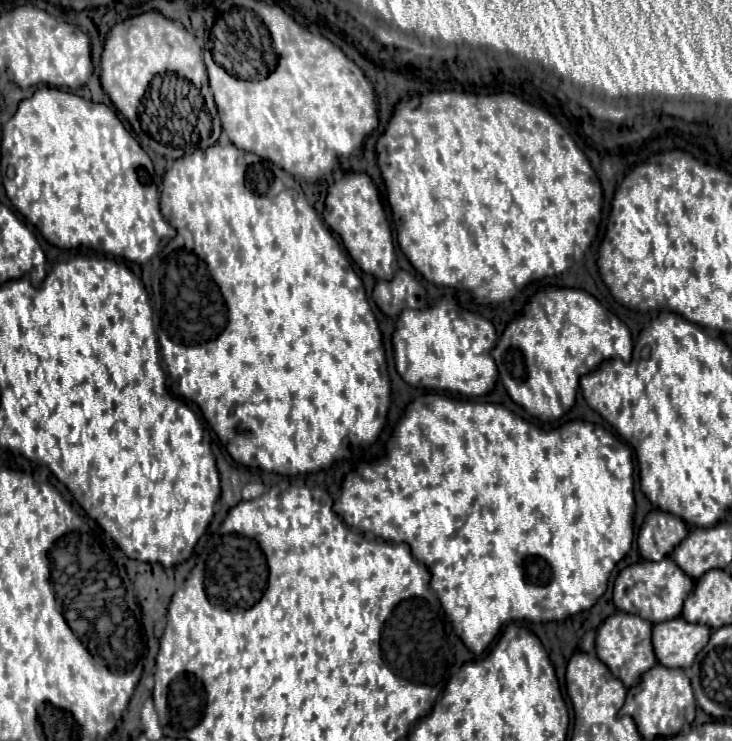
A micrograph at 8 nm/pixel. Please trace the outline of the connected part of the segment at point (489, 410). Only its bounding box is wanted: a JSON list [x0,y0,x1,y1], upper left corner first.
[334,394,634,654]

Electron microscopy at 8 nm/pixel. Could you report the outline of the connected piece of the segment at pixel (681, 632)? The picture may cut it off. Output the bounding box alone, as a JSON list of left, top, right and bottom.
[652,616,710,668]

